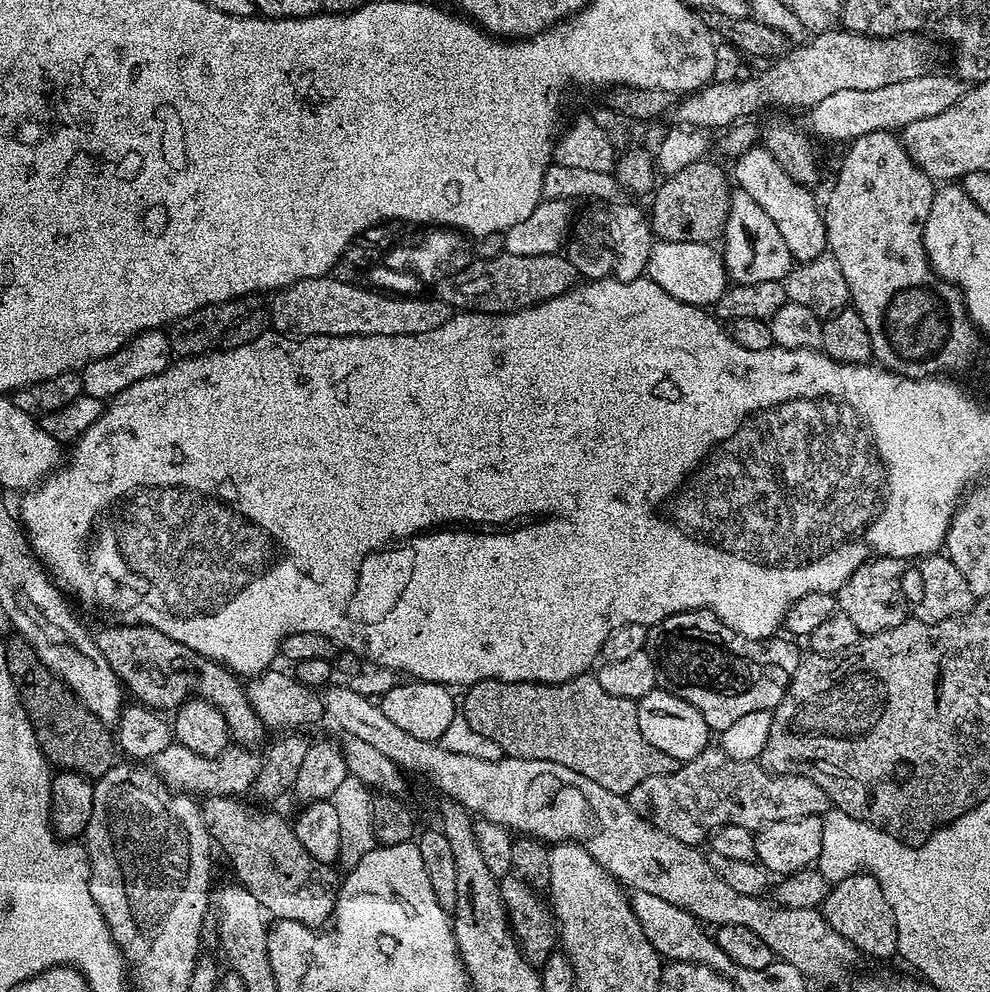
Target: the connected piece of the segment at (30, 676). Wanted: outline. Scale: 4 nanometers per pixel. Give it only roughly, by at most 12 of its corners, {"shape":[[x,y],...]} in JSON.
{"shape":[[28,640],[6,666],[49,765],[89,778],[118,763],[113,729]]}

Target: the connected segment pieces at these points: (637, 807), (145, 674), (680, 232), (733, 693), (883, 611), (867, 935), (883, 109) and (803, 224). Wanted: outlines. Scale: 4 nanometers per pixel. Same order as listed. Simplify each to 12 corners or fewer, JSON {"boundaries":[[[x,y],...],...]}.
{"boundaries":[[[719,746],[646,778],[628,805],[678,842],[823,817],[825,785]],[[116,622],[96,645],[139,703],[193,696],[231,739],[266,735],[241,677],[145,624]],[[710,159],[665,175],[651,197],[657,241],[723,237],[734,188]],[[708,609],[651,625],[656,688],[719,734],[782,702],[802,652]],[[867,560],[838,593],[861,636],[909,619],[905,561]],[[861,870],[829,887],[824,921],[857,953],[895,957],[898,926]],[[952,74],[838,90],[807,109],[807,131],[851,142],[950,110]],[[774,154],[735,157],[735,187],[774,218],[796,264],[828,252],[811,187]]]}

